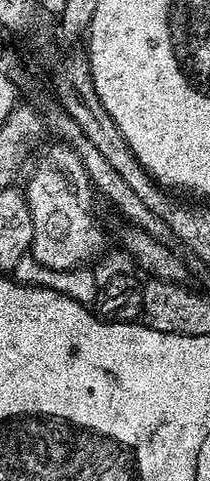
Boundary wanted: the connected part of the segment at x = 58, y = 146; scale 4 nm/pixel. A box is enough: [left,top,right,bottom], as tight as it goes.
[24,142,106,272]

